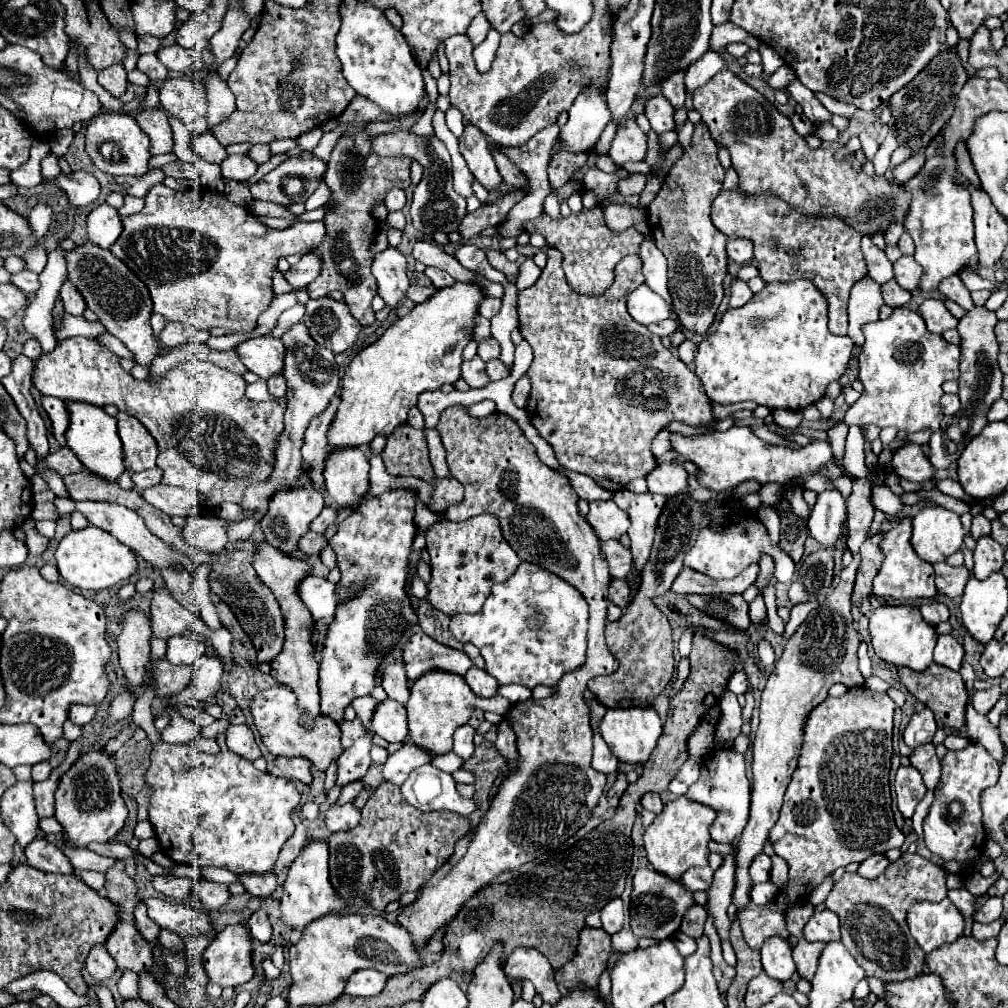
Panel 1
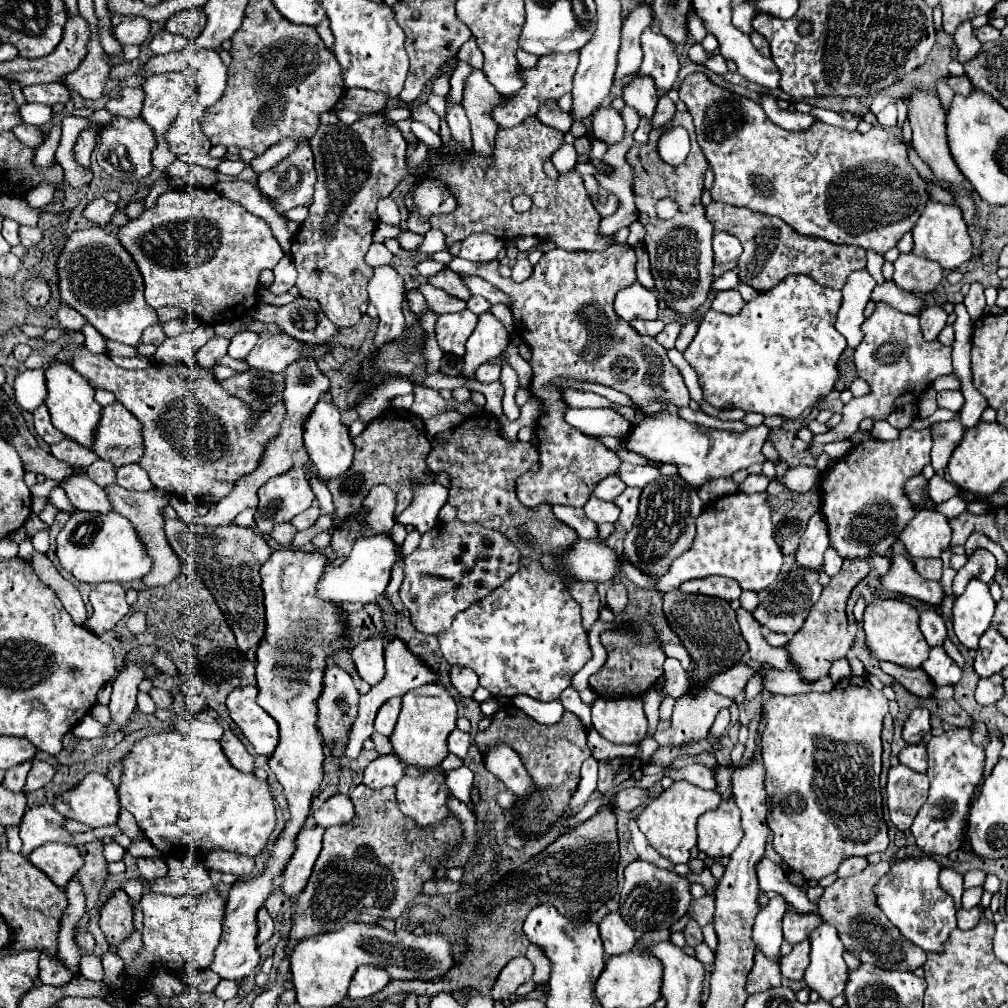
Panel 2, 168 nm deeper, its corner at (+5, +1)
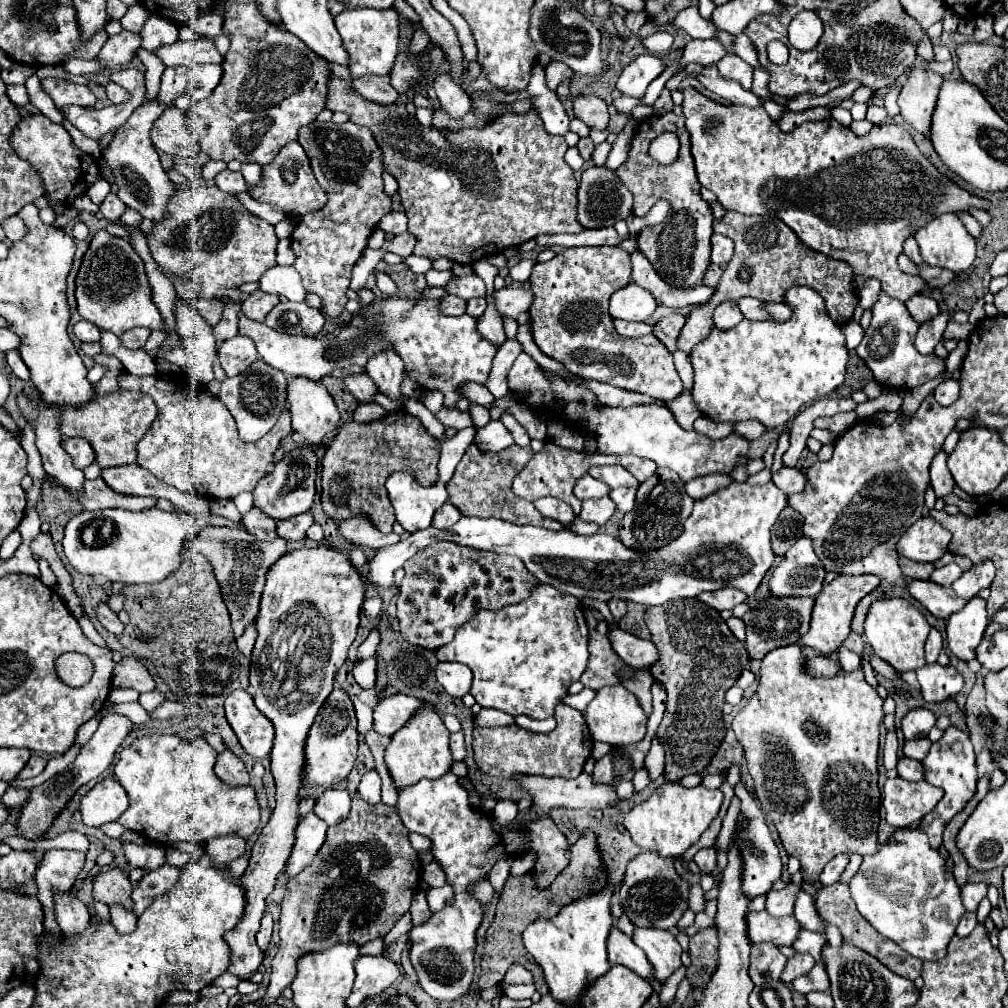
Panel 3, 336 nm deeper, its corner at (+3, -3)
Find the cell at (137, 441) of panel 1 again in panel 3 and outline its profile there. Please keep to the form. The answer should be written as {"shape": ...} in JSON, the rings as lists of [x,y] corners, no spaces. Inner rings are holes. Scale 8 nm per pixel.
{"shape":[[[116,388],[110,394],[94,394],[94,400],[84,404],[84,408],[66,408],[62,414],[62,438],[84,436],[96,452],[96,462],[100,468],[134,464],[138,458],[136,444],[150,428],[156,418],[158,408],[150,396],[142,392],[128,392]]]}

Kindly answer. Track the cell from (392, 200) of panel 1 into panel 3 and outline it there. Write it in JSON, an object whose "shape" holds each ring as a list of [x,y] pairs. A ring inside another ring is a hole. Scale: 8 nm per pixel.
{"shape":[[[388,212],[386,216],[382,216],[378,226],[388,234],[402,234],[402,232],[406,232],[406,214],[404,212]]]}

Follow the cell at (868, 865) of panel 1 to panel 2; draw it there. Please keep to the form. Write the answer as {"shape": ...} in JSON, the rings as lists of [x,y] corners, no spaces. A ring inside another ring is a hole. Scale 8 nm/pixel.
{"shape":[[[848,858],[848,860],[844,860],[844,862],[840,864],[840,868],[838,868],[836,874],[838,874],[838,878],[854,876],[854,874],[862,872],[862,868],[866,868],[866,864],[868,864],[866,858]]]}

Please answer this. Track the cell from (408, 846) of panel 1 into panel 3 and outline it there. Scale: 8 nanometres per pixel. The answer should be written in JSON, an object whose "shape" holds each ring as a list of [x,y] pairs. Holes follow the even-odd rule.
{"shape":[[[354,796],[354,798],[352,798],[352,810],[350,810],[348,820],[344,820],[344,822],[340,822],[340,824],[328,828],[326,842],[322,844],[320,852],[316,854],[316,860],[314,860],[308,868],[304,868],[304,872],[300,872],[300,874],[296,874],[294,878],[290,878],[288,884],[286,884],[286,896],[284,896],[284,900],[282,900],[282,904],[280,904],[280,944],[278,944],[278,952],[276,952],[276,956],[274,956],[274,960],[272,960],[272,976],[270,976],[268,992],[266,992],[266,996],[262,998],[262,1002],[264,1002],[264,1004],[276,1002],[276,998],[280,996],[280,992],[282,992],[286,986],[292,984],[292,980],[294,980],[294,976],[296,976],[296,962],[298,962],[300,956],[304,956],[304,954],[308,954],[308,952],[324,952],[326,948],[330,948],[330,946],[334,946],[334,944],[338,944],[338,942],[366,944],[366,942],[370,942],[370,940],[374,940],[374,938],[386,936],[386,932],[390,932],[390,930],[394,928],[394,924],[408,912],[408,908],[410,908],[410,904],[412,904],[412,898],[414,898],[414,892],[416,892],[416,888],[418,888],[418,882],[420,882],[420,860],[418,860],[418,852],[410,846],[410,842],[408,842],[408,832],[406,832],[402,820],[400,820],[396,808],[386,806],[386,804],[382,804],[382,802],[380,802],[380,804],[366,804],[360,796]],[[372,844],[378,844],[378,850],[372,850]]]}

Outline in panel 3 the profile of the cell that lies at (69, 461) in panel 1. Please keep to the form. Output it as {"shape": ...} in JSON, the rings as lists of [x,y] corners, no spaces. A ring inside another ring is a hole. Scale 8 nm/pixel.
{"shape":[[[84,438],[62,440],[62,446],[70,454],[70,458],[72,458],[72,462],[74,462],[76,468],[84,470],[88,464],[94,462],[94,450],[92,450],[92,446]]]}

